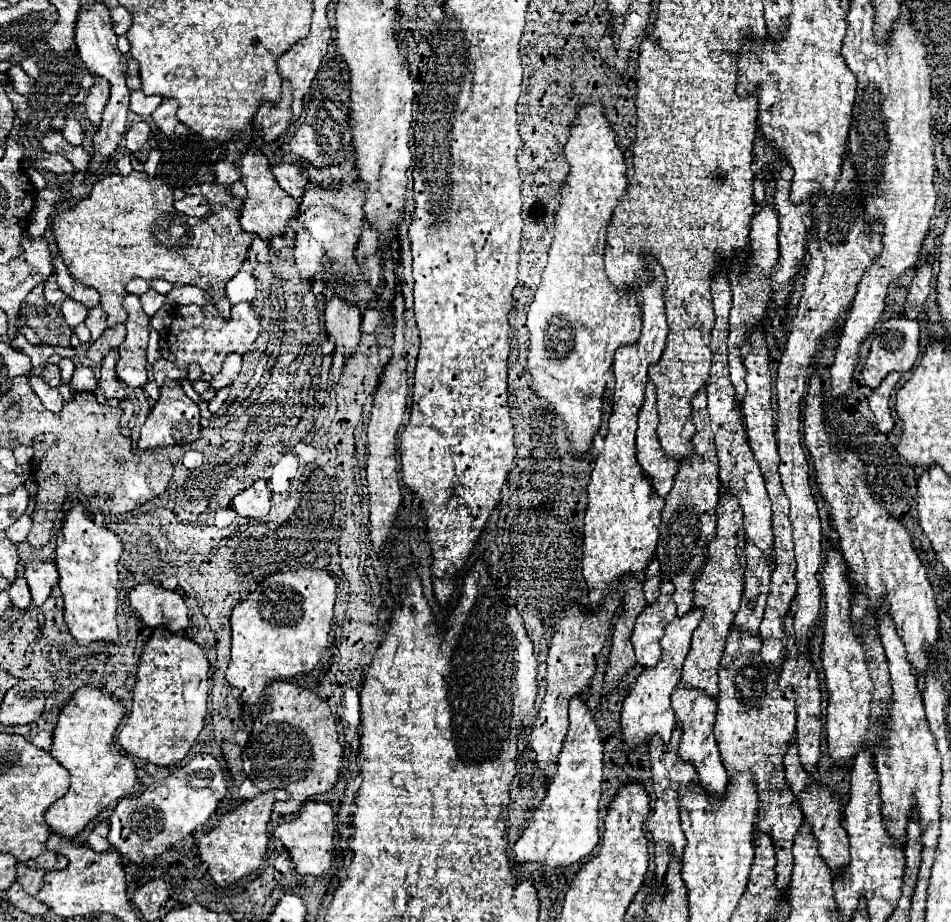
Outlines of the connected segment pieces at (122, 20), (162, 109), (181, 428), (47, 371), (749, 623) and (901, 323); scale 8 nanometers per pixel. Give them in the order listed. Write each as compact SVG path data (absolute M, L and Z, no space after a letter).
M115 7L111 9L111 21L113 21L113 31L115 35L125 35L131 27L131 15L125 7Z
M163 99L163 103L153 111L153 123L157 125L157 129L165 135L165 137L171 137L173 131L175 131L175 125L179 123L177 117L175 117L175 111L177 111L179 103L175 99Z
M167 379L161 385L161 397L157 405L151 409L147 421L141 427L141 437L137 441L139 449L155 449L155 447L165 447L165 445L187 445L199 439L199 407L195 401L191 401L179 381Z
M47 365L43 369L43 379L49 387L59 387L59 381L61 381L61 375L59 375L59 367L57 365Z
M753 543L745 545L747 569L745 569L745 589L741 595L741 605L735 615L733 625L741 631L749 631L753 635L759 633L759 623L765 611L765 599L769 593L769 577L773 571L773 559L761 555Z
M893 317L875 329L875 337L871 341L871 351L869 351L865 369L863 369L865 383L875 389L875 387L879 387L879 383L883 381L883 377L887 373L909 371L913 367L913 363L917 361L917 357L919 357L919 325L917 325L917 321L911 321L907 317Z

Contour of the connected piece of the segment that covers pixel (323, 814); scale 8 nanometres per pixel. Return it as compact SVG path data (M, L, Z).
M309 801L295 819L281 823L273 829L273 837L277 837L285 845L299 875L321 875L333 865L335 861L333 833L335 833L335 813L331 805L321 801Z

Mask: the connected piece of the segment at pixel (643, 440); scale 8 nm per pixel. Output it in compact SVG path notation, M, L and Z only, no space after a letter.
M649 381L645 387L645 403L639 411L639 429L637 429L637 459L645 475L651 479L659 497L667 497L673 487L673 479L679 471L679 461L667 457L657 436L659 423L656 410L656 389Z

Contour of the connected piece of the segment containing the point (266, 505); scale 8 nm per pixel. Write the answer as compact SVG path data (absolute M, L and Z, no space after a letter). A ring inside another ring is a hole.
M255 481L249 489L241 491L237 497L233 497L231 505L241 517L265 517L271 509L271 497L269 497L269 487L265 481Z

